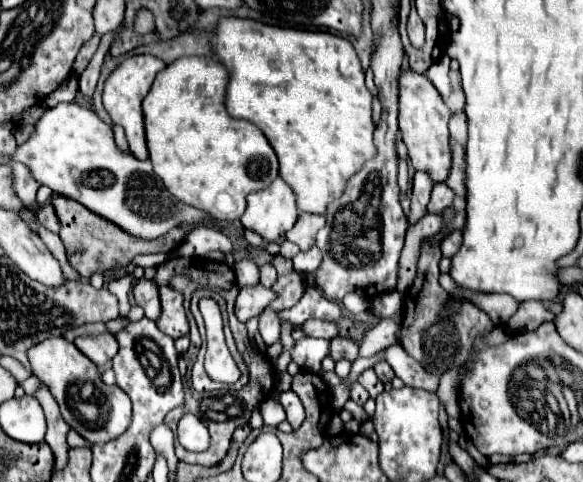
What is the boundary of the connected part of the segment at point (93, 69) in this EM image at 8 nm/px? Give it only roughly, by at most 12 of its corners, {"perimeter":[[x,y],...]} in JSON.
{"perimeter":[[115,33],[101,37],[97,53],[79,75],[79,91],[91,101],[99,69]]}

